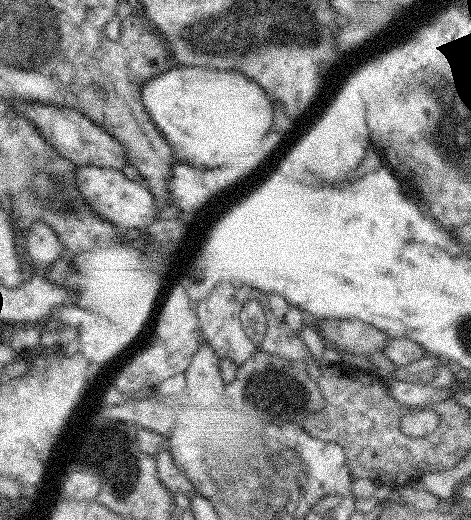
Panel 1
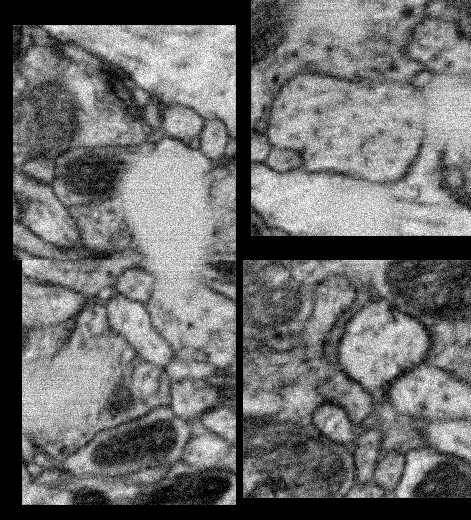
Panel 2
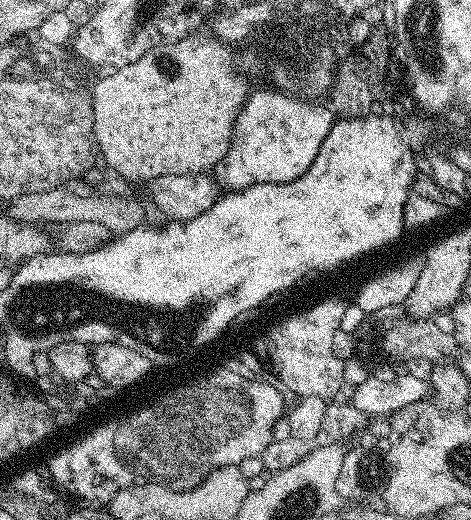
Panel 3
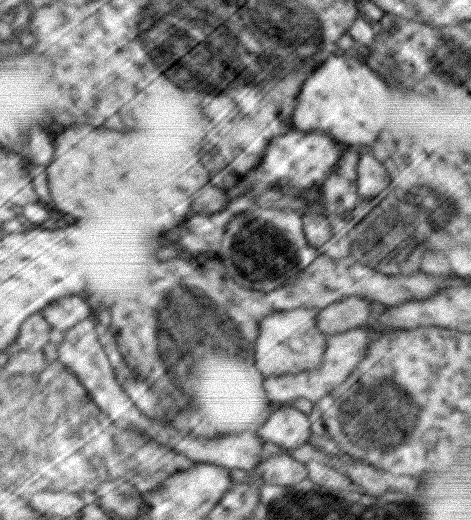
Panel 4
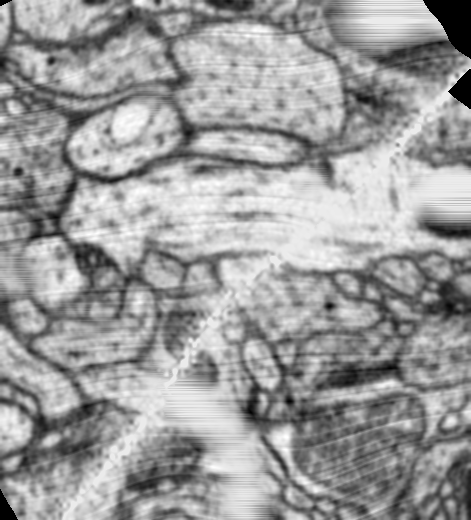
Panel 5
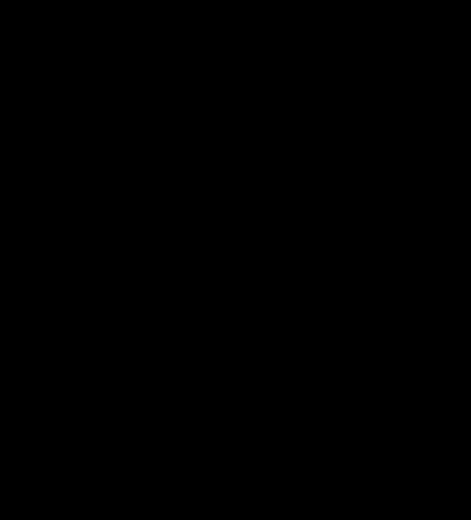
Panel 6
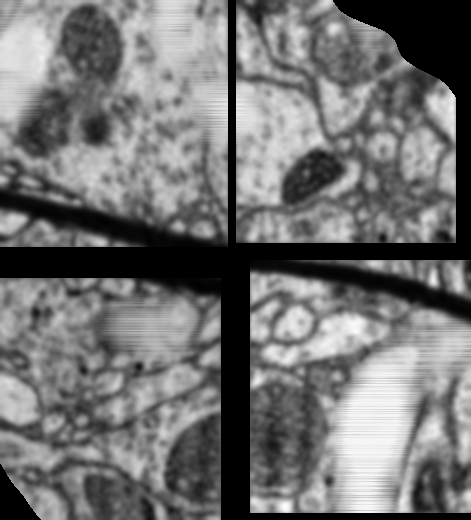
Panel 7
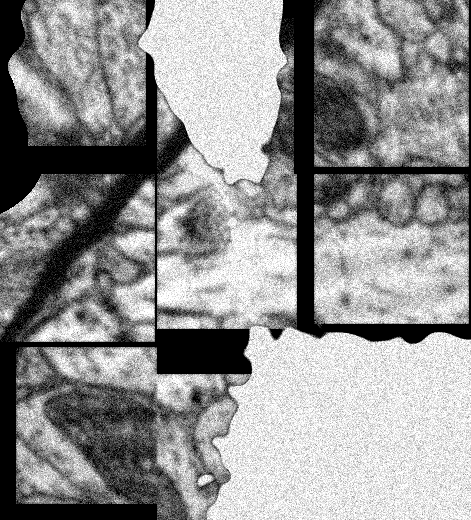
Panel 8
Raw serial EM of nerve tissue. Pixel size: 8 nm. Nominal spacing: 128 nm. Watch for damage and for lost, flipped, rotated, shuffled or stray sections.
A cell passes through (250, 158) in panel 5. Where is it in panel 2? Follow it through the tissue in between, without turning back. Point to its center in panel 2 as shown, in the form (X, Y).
(427, 393)

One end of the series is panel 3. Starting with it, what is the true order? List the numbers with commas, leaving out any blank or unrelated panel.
3, 5, 1, 8, 2, 4, 7

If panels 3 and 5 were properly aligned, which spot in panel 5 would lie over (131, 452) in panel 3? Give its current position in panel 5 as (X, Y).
(411, 428)

